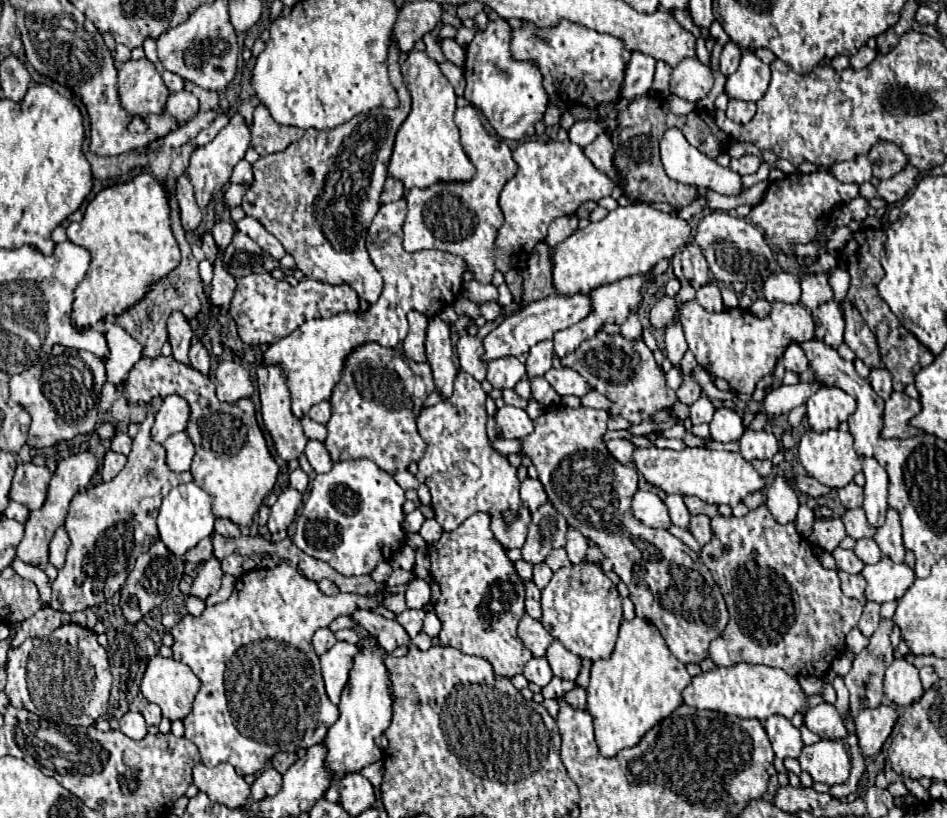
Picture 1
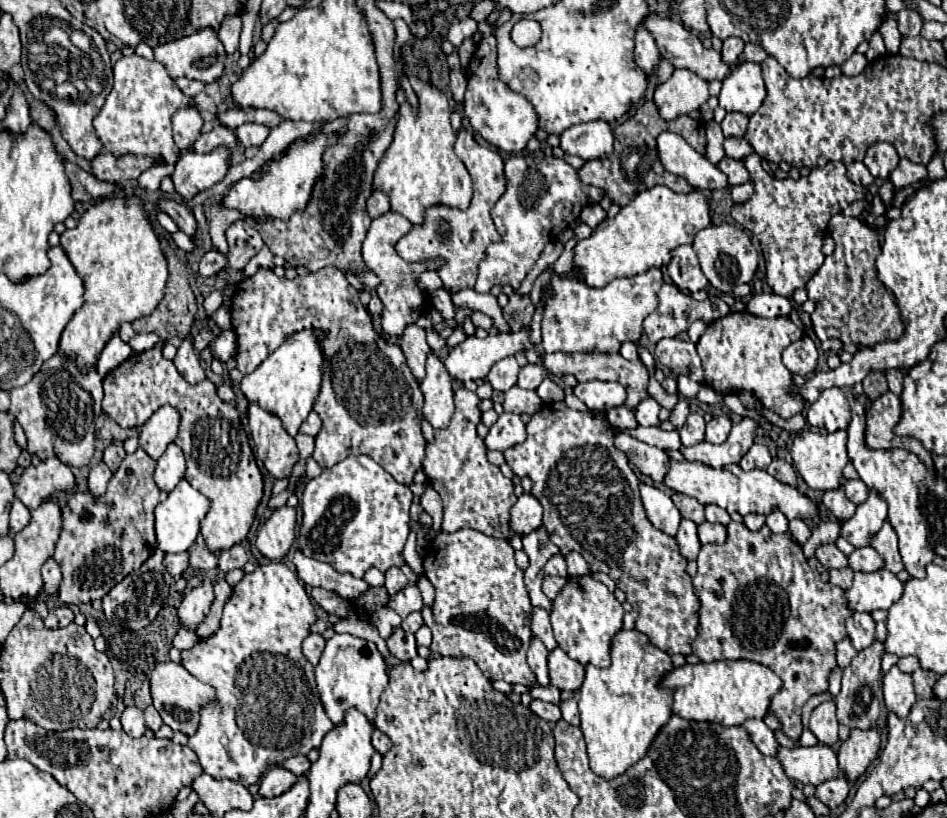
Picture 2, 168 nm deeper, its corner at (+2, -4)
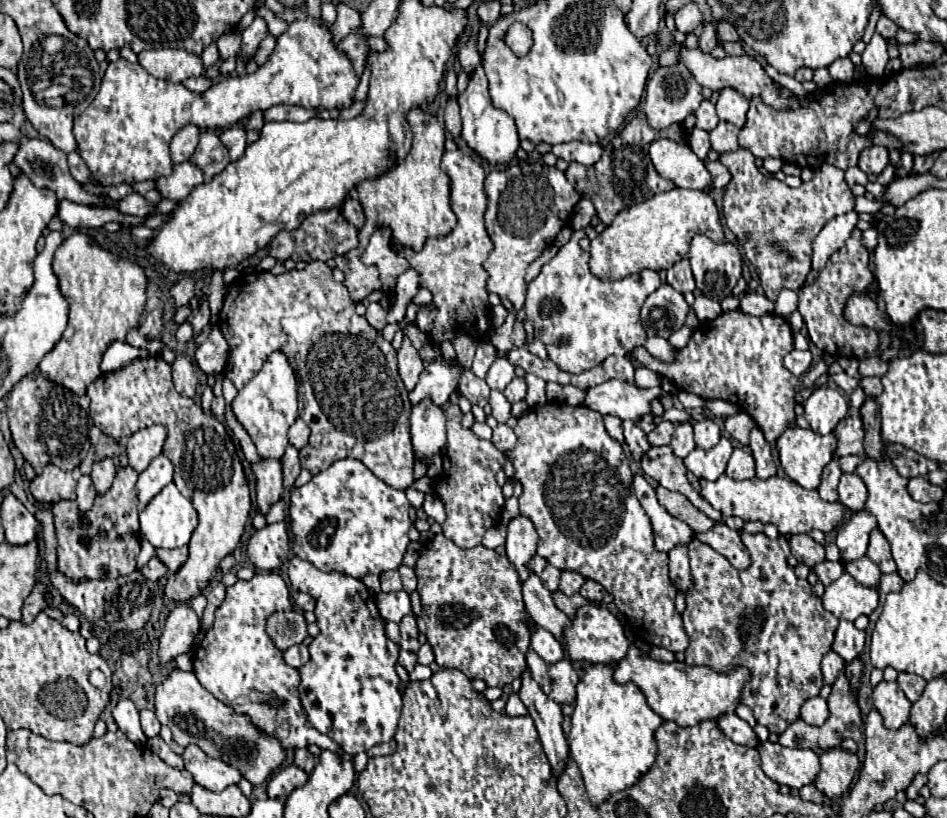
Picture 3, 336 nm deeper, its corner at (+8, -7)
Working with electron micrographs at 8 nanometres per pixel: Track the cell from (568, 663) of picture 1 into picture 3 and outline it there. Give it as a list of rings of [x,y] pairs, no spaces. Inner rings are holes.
[[[561,659],[549,667],[551,677],[551,699],[559,705],[571,705],[575,701],[575,687],[579,683],[579,675],[575,673],[569,659]]]

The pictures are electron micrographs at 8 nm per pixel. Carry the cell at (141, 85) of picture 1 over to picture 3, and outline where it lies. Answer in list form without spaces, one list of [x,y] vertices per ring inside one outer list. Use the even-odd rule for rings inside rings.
[[[321,19],[291,23],[287,31],[277,37],[275,51],[263,67],[253,75],[225,77],[205,93],[193,93],[183,85],[155,79],[139,63],[129,63],[119,57],[109,63],[99,93],[73,123],[77,153],[101,185],[133,185],[171,175],[173,161],[169,157],[169,143],[173,135],[189,123],[201,131],[221,131],[247,119],[257,109],[265,111],[281,103],[303,105],[307,109],[345,109],[353,103],[353,91],[359,79],[355,79],[347,57],[339,55],[337,45],[331,41],[329,27],[331,25]]]

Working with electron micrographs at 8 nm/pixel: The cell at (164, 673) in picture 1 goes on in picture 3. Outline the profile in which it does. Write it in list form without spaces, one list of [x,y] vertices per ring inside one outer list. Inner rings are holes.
[[[173,669],[167,675],[167,679],[163,679],[163,683],[155,691],[155,713],[161,725],[167,725],[171,729],[173,741],[177,745],[181,747],[187,747],[189,743],[197,745],[199,749],[205,751],[205,755],[221,759],[227,765],[235,767],[251,785],[261,785],[271,775],[271,771],[275,771],[285,759],[285,749],[273,735],[253,725],[249,715],[237,713],[233,711],[233,707],[215,699],[197,681],[193,671]]]

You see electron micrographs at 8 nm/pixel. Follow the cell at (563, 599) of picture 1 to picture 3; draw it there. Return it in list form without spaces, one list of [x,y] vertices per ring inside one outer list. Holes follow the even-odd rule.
[[[589,605],[589,607],[581,607],[577,611],[575,619],[571,621],[571,625],[565,629],[563,649],[565,649],[567,659],[571,659],[571,661],[617,663],[627,655],[629,641],[627,641],[627,637],[623,633],[621,623],[617,621],[617,617],[611,611],[601,609],[597,605]]]

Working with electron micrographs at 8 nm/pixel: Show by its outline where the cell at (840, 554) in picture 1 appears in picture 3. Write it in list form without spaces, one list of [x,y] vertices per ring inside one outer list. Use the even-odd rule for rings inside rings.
[[[791,535],[789,537],[789,549],[791,555],[797,561],[803,561],[807,567],[815,567],[815,563],[821,563],[825,559],[825,549],[817,541],[813,541],[809,535]]]

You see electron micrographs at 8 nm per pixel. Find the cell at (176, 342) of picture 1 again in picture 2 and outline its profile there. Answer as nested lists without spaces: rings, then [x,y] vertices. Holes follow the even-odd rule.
[[[183,338],[181,346],[177,348],[177,354],[175,354],[173,362],[175,362],[179,374],[181,374],[189,384],[197,384],[197,382],[201,382],[201,380],[205,378],[205,372],[203,372],[201,364],[199,364],[199,356],[195,354],[193,344],[191,344],[189,338]]]

